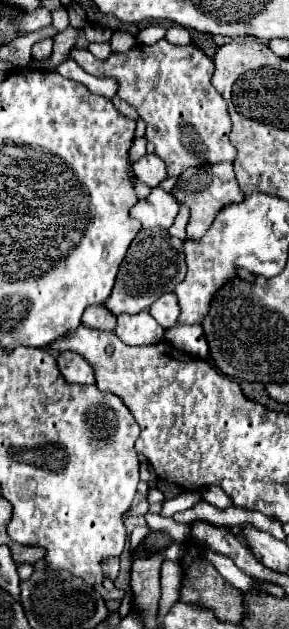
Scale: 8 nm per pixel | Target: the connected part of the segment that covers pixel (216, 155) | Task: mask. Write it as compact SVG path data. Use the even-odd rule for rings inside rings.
M158 40L152 46L136 44L132 50L122 54L112 54L108 60L96 60L88 50L72 48L70 58L74 58L88 74L96 78L114 78L118 82L116 96L128 102L140 118L146 122L146 140L154 144L154 154L166 162L168 176L178 176L186 168L190 168L190 156L198 158L202 164L218 164L236 160L236 148L230 144L230 116L226 110L226 102L212 88L210 78L214 72L212 60L196 46L174 46L166 40Z

